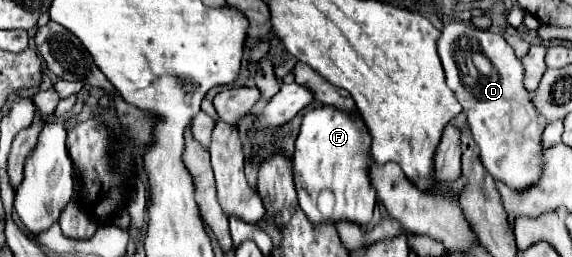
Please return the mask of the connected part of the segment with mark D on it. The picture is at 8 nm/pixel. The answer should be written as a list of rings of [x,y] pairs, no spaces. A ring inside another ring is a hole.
[[[461,23],[445,25],[437,47],[447,85],[463,107],[485,169],[513,189],[523,189],[535,183],[543,165],[539,145],[543,123],[529,101],[529,91],[523,87],[523,65],[515,57],[513,47],[497,33],[469,29]],[[485,61],[491,61],[493,67],[487,67]]]

